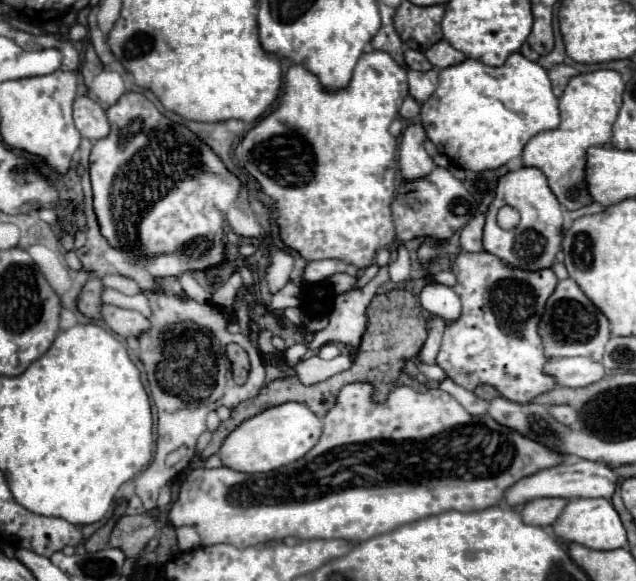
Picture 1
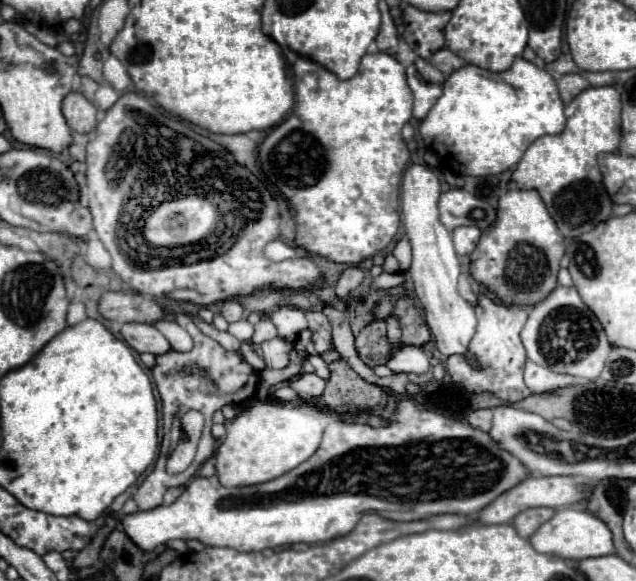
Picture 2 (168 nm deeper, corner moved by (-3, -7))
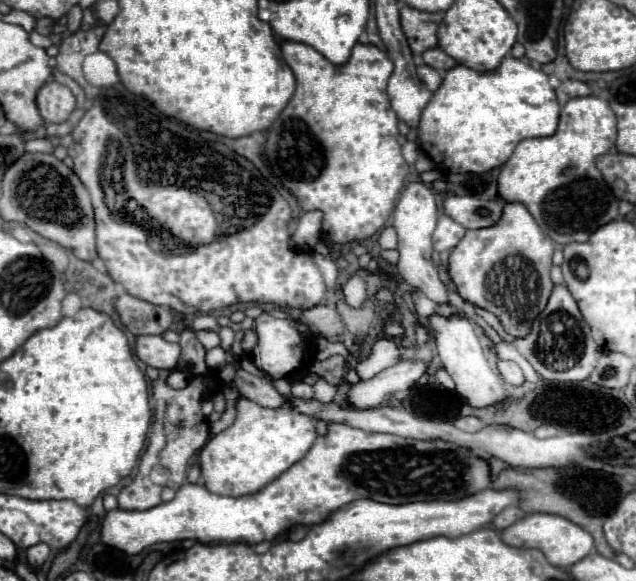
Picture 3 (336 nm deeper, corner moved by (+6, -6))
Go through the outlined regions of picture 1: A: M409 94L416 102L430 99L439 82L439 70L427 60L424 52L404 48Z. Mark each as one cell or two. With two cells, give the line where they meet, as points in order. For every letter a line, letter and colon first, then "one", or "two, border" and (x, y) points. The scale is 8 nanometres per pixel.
A: two, border (407, 69), (423, 71), (434, 69)

